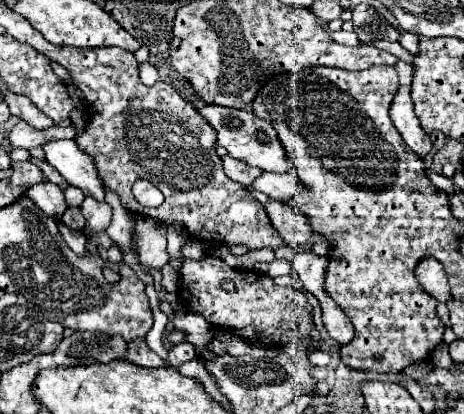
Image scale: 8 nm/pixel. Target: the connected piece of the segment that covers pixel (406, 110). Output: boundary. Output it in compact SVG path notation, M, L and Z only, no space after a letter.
M406 62L396 64L398 76L400 76L400 88L396 92L396 98L392 102L392 122L404 142L410 150L414 150L420 158L426 158L432 152L432 140L422 130L416 114L414 114L414 102L410 98L410 84L412 84L412 68Z

